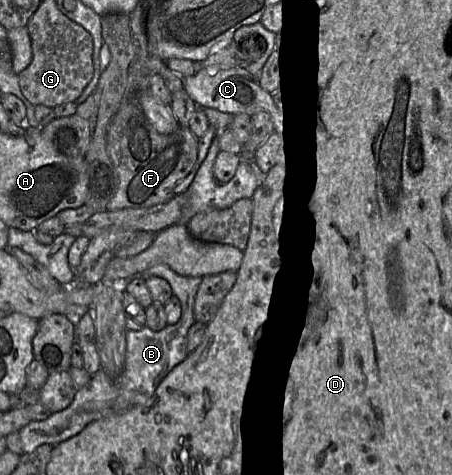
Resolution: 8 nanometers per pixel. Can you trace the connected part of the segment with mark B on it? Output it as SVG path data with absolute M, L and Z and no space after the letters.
M166 264L154 265L140 276L135 277L146 279L151 276L163 278L170 284L173 295L179 299L182 306L180 320L176 324L167 325L160 331L153 331L146 326L140 331L127 330L126 359L121 375L116 379L112 379L100 369L91 376L92 378L86 386L77 390L72 403L67 408L52 413L45 420L32 420L24 426L18 431L24 453L31 453L43 444L58 445L80 433L93 421L144 404L155 393L158 385L170 371L187 358L187 333L195 323L193 309L195 296L202 277L181 276Z

